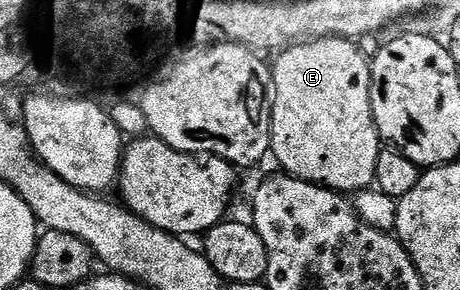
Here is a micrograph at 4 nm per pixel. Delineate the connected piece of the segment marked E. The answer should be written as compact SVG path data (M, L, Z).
M321 35L315 39L305 40L305 45L289 44L287 46L289 49L286 50L287 48L285 48L279 54L281 57L277 59L276 65L271 66L274 100L272 103L272 147L270 153L273 158L276 156L277 163L284 168L281 170L289 177L297 177L299 181L312 181L316 185L322 185L324 188L341 195L355 195L361 189L371 189L375 186L378 155L382 148L382 138L379 131L376 130L376 120L372 114L372 67L369 58L362 55L359 44L355 40L347 41L344 38L347 36L344 35L328 36Z

